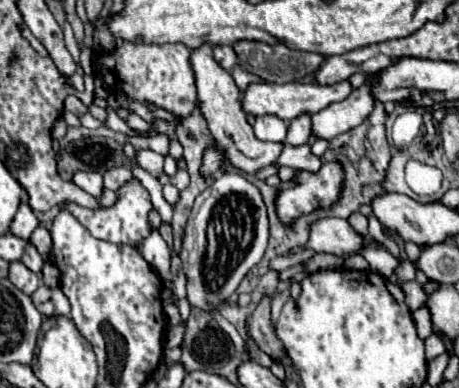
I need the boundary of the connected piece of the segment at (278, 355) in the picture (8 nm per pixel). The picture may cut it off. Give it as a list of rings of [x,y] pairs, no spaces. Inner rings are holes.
[[[263,296],[255,312],[247,320],[247,326],[249,326],[249,336],[257,342],[257,346],[263,352],[267,352],[273,360],[281,360],[285,356],[285,348],[277,338],[275,328],[271,326],[271,302],[273,298]]]

